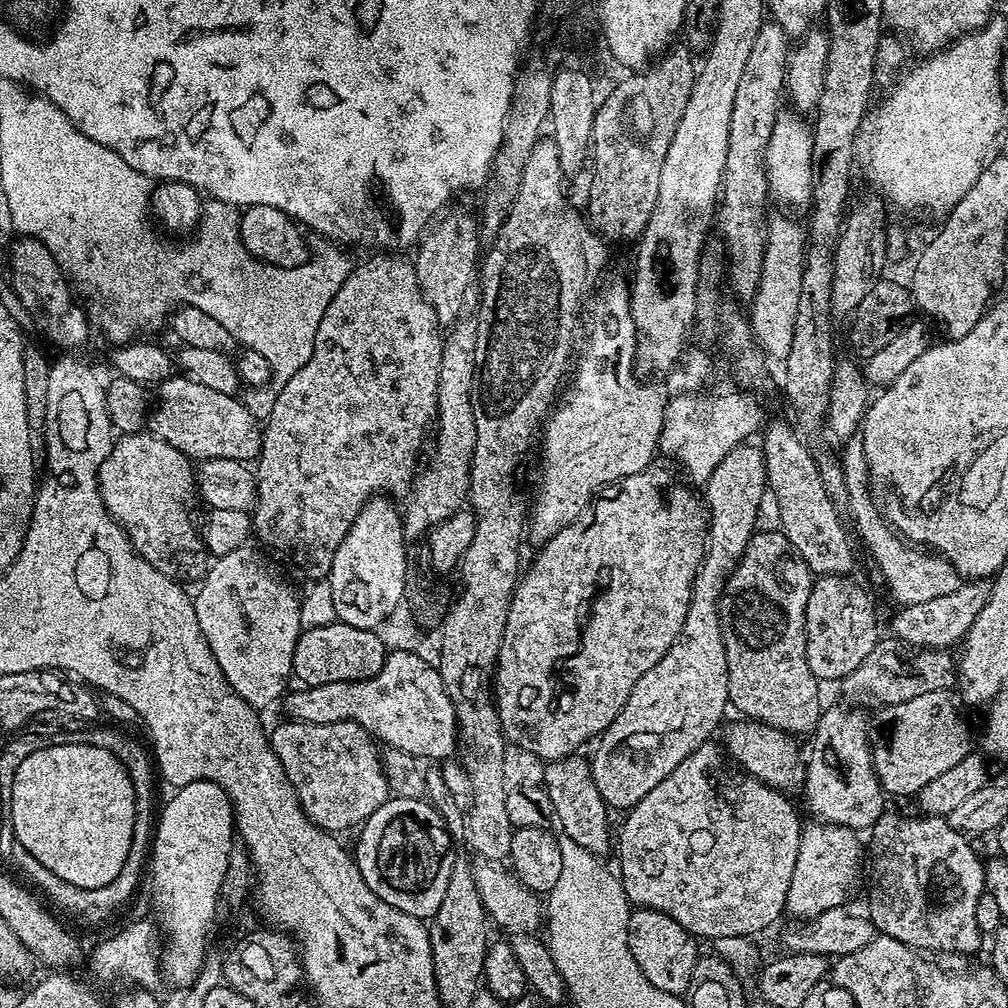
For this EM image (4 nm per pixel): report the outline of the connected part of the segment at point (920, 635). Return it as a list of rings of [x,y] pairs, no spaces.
[[[968,580],[964,582],[960,589],[951,591],[940,598],[933,598],[928,602],[920,602],[918,605],[906,605],[899,609],[900,613],[892,620],[891,635],[905,645],[913,644],[913,649],[922,648],[942,648],[951,647],[950,644],[959,645],[978,610],[986,606],[988,601],[988,590],[990,584],[988,580]]]

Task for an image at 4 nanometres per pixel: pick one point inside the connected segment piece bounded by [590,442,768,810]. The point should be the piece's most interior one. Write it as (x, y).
(673, 709)

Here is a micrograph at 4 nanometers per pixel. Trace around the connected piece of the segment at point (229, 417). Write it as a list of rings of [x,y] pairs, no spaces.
[[[173,374],[160,382],[158,391],[146,420],[147,431],[174,446],[185,458],[196,462],[218,458],[252,462],[259,457],[262,424],[243,399],[218,394],[218,390],[209,390],[183,374]]]

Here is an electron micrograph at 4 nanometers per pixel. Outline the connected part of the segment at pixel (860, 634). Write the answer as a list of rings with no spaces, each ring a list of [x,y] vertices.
[[[851,575],[816,576],[806,602],[806,658],[810,662],[810,670],[820,682],[843,682],[850,673],[858,670],[858,666],[862,666],[866,654],[870,654],[878,642],[872,600],[867,590],[852,579]]]

